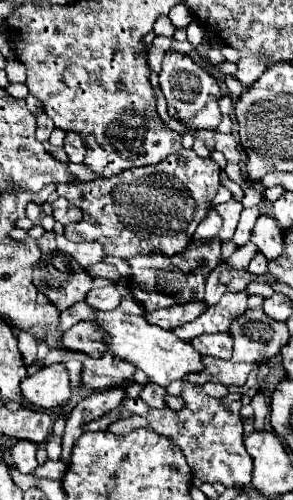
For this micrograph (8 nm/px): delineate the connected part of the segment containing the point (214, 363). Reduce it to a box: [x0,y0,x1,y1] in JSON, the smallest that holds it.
[188,357,256,387]

